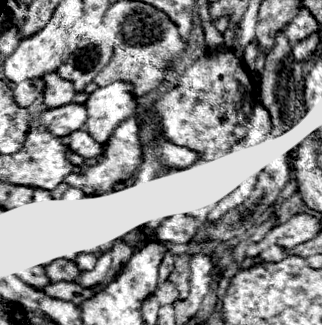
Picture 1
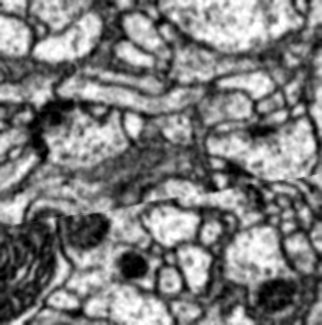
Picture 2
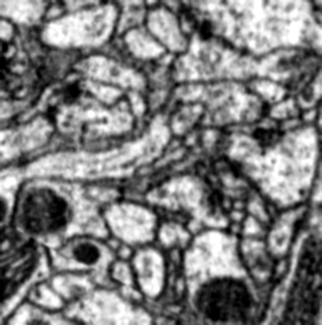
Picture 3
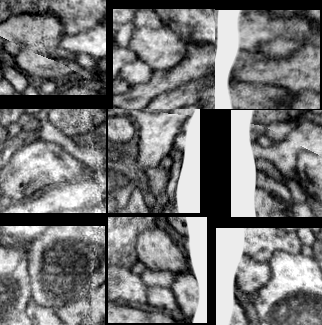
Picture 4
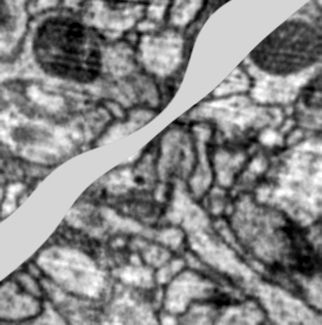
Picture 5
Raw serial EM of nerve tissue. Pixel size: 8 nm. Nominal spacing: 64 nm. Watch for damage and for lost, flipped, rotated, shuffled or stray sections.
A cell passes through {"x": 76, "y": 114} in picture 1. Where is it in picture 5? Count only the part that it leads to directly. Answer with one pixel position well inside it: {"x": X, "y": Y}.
{"x": 188, "y": 1}

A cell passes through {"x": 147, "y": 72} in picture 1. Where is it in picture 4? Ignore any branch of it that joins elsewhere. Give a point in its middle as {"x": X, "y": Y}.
{"x": 73, "y": 260}

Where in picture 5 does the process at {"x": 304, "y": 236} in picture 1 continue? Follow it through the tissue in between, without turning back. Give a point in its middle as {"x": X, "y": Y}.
{"x": 187, "y": 286}

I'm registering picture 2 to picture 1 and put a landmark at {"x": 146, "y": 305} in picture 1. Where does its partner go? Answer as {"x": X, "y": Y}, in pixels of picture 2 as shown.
{"x": 263, "y": 130}

